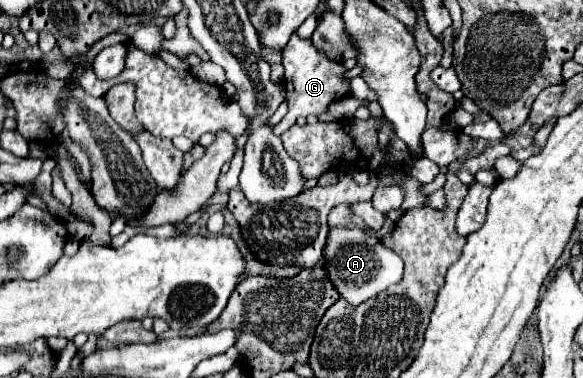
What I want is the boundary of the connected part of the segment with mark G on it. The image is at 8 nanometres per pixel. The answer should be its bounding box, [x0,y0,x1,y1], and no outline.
[274,33,350,137]

